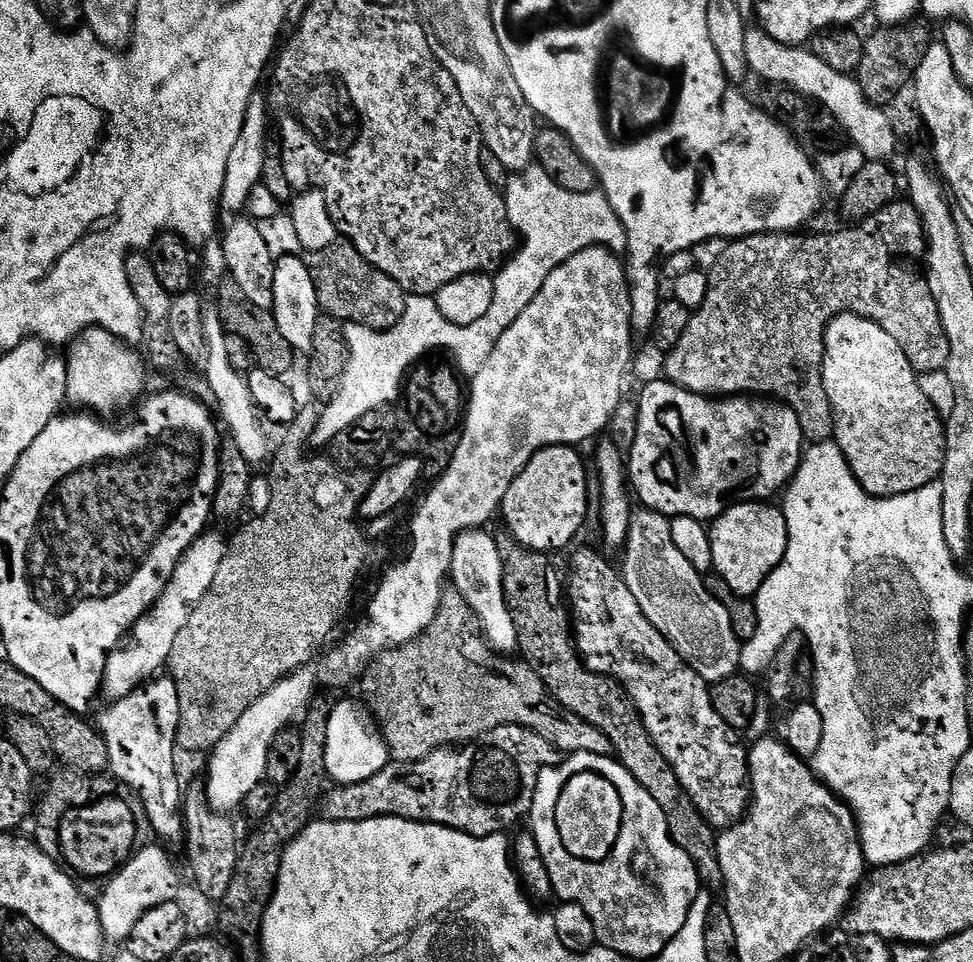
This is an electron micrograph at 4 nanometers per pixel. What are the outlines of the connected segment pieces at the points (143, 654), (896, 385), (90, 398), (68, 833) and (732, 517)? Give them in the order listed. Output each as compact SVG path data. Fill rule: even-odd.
M205 531L204 535L197 538L188 547L186 554L178 562L166 590L162 590L162 594L152 605L150 611L132 625L130 639L127 643L119 650L108 653L108 661L104 667L102 692L103 695L109 696L107 698L109 701L115 702L121 700L123 696L133 695L139 689L136 687L143 680L151 681L159 673L156 671L167 665L170 650L174 650L174 638L178 638L182 626L186 626L186 622L190 622L190 614L198 606L198 602L202 602L202 598L206 598L206 594L222 566L224 556L228 553L226 540L212 531Z
M849 312L835 316L824 335L822 378L836 423L834 442L842 450L854 478L870 495L901 496L939 481L946 450L945 421L930 406L930 398L922 394L920 377L906 354L902 354L902 346L882 326Z
M104 328L85 329L67 345L66 351L69 405L77 404L80 407L77 409L92 414L104 414L100 412L112 412L115 408L131 409L145 395L145 357L135 347L125 344Z
M116 796L111 802L102 802L94 808L74 807L72 814L68 811L65 814L68 820L61 820L60 846L63 859L69 862L68 866L74 872L82 868L86 870L86 874L92 872L92 880L106 878L113 875L131 857L135 849L138 823L135 811L122 800L122 797Z
M741 501L739 504L729 505L724 513L711 523L709 534L711 540L713 571L720 575L727 585L740 596L753 597L760 591L769 576L780 564L785 556L786 546L789 544L789 528L781 507L771 505L765 501Z

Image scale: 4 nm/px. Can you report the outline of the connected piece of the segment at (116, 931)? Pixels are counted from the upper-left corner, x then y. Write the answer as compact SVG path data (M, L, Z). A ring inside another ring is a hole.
M160 848L140 850L107 881L109 884L98 899L100 925L105 941L112 943L113 940L123 945L134 930L138 918L142 918L146 910L154 910L154 906L159 904L171 904L179 897L176 895L180 892L180 872L175 862Z

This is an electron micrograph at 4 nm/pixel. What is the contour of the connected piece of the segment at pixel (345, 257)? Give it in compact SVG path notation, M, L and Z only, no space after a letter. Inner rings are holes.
M337 238L321 252L311 253L310 267L320 311L325 317L341 322L372 322L372 319L382 319L384 308L392 304L392 279L366 262L366 258L362 258L362 254L358 254L358 250L348 240Z

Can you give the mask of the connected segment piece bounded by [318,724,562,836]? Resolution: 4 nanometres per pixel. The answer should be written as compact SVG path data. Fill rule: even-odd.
M508 724L467 744L434 750L421 760L392 760L366 782L329 787L318 812L333 822L397 816L420 824L440 824L471 836L499 835L531 813L541 770L561 760L562 754L541 735Z

